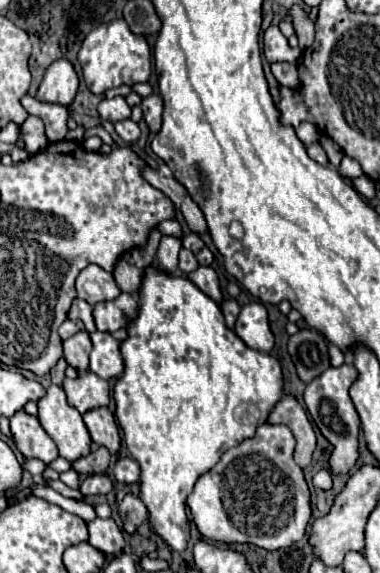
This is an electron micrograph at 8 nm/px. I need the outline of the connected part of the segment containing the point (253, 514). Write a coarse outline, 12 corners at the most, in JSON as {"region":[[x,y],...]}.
{"region":[[260,424],[186,504],[206,540],[300,542],[310,490],[294,434]]}

